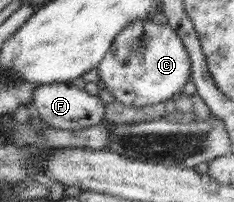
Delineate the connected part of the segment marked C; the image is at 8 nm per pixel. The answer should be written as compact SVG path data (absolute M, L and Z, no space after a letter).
M133 19L128 27L124 27L114 38L96 70L116 102L136 107L168 101L174 95L183 93L184 85L191 80L191 61L180 36L168 24L161 25L150 19Z

